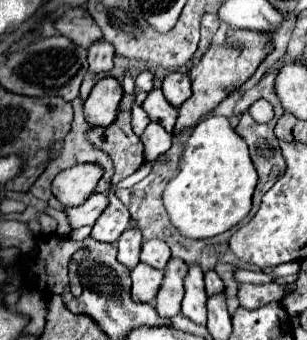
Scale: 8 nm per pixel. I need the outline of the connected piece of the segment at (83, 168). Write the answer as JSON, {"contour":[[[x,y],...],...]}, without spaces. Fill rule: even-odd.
{"contour":[[[97,163],[75,165],[61,171],[53,181],[53,195],[65,207],[77,207],[93,195],[99,179],[103,177],[103,167]]]}

